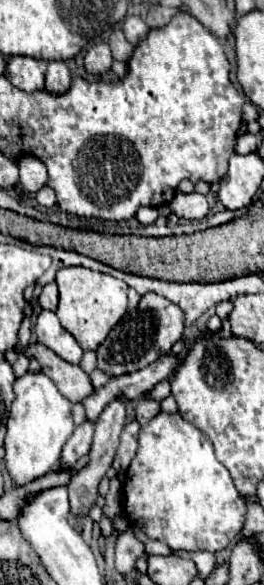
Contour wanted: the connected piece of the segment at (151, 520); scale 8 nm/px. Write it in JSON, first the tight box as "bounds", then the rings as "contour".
{"bounds":[125,412,245,552],"contour":[[[159,412],[149,424],[141,426],[139,448],[125,478],[125,514],[131,526],[141,528],[149,538],[161,540],[173,550],[219,552],[239,536],[245,520],[245,504],[235,490],[229,470],[215,458],[213,442],[191,426],[179,412]]]}

